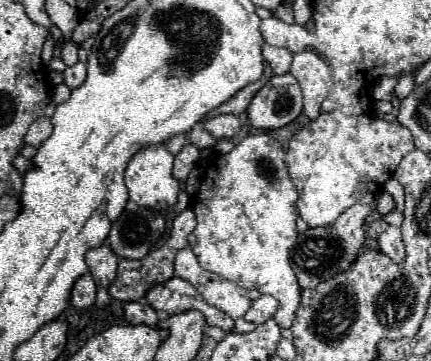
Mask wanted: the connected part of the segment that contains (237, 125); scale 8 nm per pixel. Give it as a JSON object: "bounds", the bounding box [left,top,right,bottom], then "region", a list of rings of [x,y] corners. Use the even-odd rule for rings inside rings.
{"bounds":[203,114,241,140],"region":[[[221,114],[221,116],[215,116],[207,122],[203,122],[205,130],[211,132],[215,138],[223,140],[223,138],[231,138],[235,136],[239,130],[241,130],[241,122],[239,122],[239,116],[235,114]]]}

